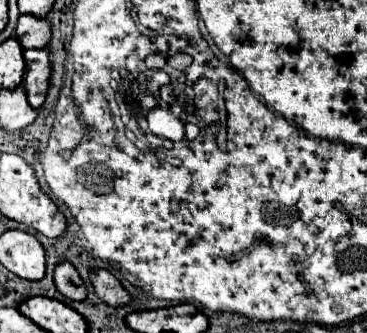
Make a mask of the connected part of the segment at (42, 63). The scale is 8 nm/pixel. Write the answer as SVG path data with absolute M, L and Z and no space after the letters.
M29 49L23 53L25 57L25 77L21 87L25 89L27 101L33 109L39 109L45 101L45 93L49 87L49 75L51 75L51 67L49 67L49 55L47 49Z

